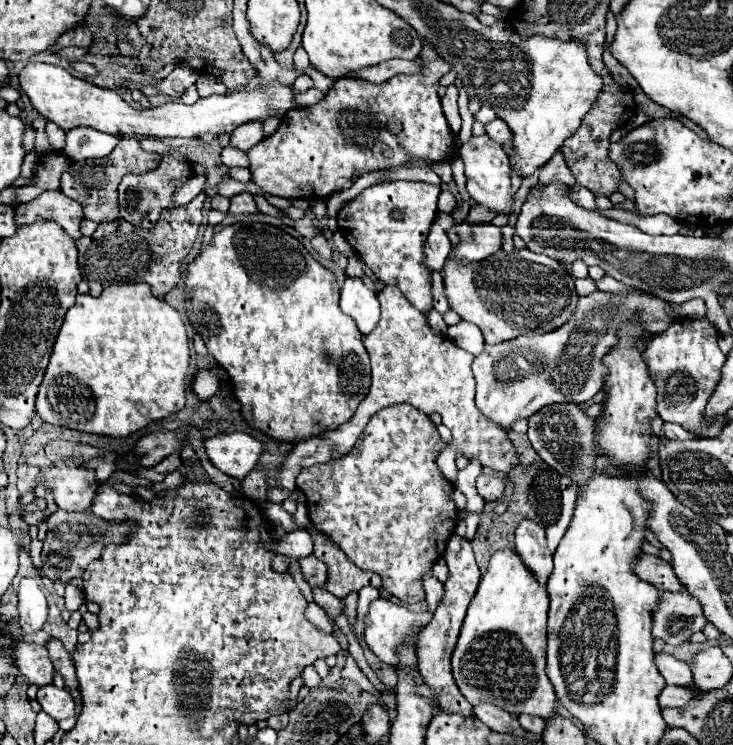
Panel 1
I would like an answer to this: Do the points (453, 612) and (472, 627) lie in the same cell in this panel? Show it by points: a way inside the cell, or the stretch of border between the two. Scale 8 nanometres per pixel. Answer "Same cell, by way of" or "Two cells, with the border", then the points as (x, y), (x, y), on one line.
Two cells, with the border (474, 707), (469, 704), (469, 701), (461, 694), (459, 687), (455, 684), (451, 670), (451, 654), (455, 649), (469, 604), (477, 591), (482, 575)

